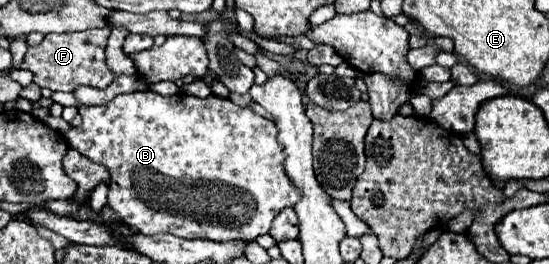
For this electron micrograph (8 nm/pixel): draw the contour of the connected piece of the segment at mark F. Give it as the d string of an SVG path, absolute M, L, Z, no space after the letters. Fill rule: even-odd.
M87 29L63 35L45 35L37 47L29 47L21 69L33 73L33 83L47 87L51 91L75 91L79 85L89 85L105 89L115 77L105 63L105 47L109 39L109 29Z

